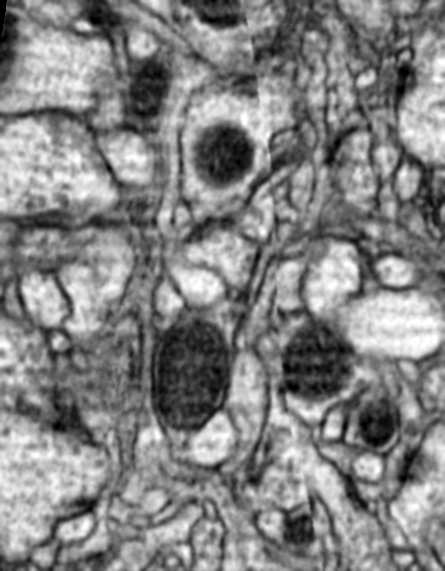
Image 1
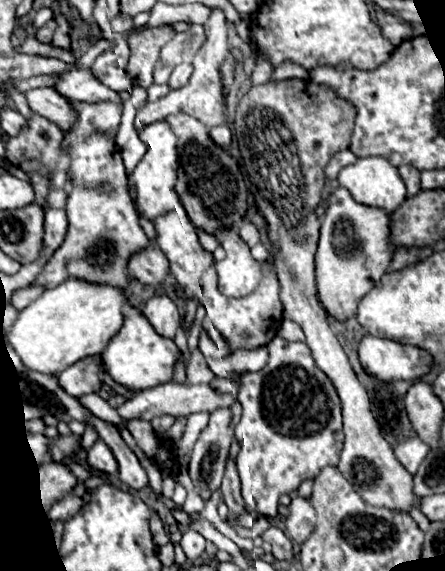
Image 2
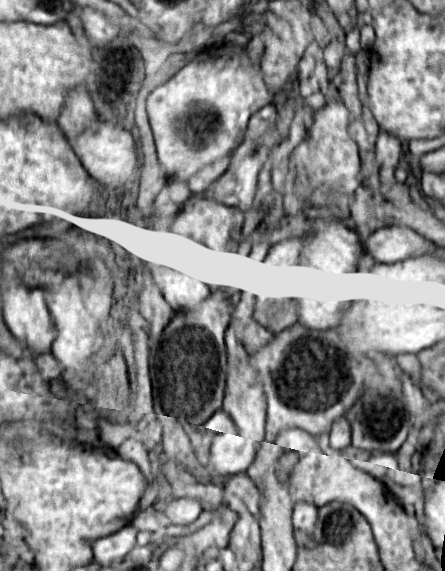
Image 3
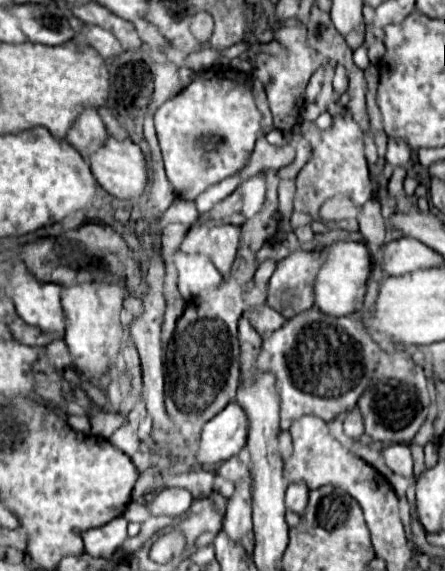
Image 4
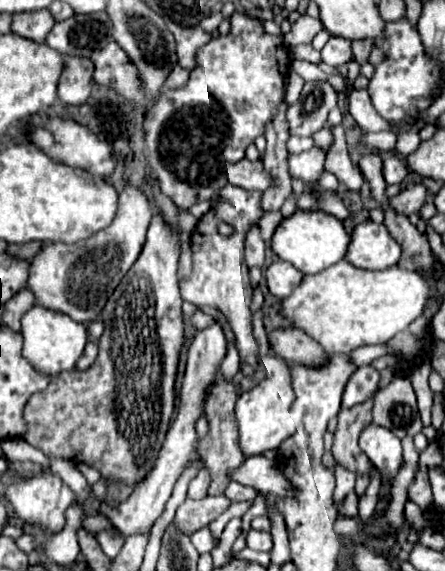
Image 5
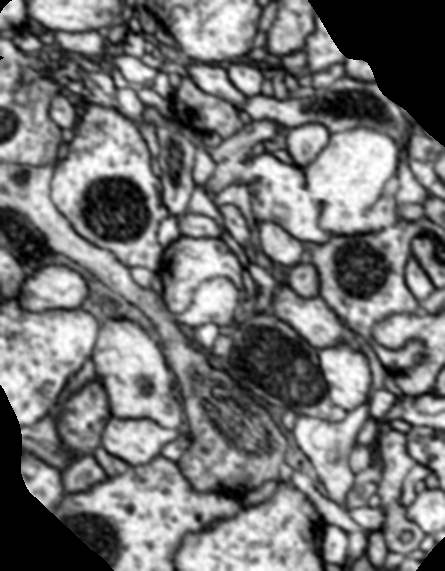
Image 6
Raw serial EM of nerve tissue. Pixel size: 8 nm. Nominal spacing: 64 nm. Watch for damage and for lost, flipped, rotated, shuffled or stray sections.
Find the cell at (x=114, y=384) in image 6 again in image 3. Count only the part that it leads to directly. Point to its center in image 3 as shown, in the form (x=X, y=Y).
(x=79, y=307)

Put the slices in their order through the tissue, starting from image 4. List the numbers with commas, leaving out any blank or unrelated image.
4, 3, 1, 6, 2, 5

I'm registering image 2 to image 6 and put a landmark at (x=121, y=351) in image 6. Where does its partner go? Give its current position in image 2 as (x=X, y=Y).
(x=348, y=270)

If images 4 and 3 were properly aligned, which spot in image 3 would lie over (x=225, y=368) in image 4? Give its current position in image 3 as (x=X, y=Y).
(x=212, y=377)

